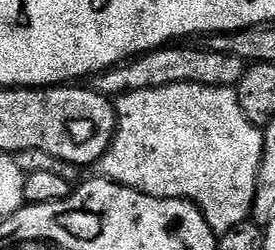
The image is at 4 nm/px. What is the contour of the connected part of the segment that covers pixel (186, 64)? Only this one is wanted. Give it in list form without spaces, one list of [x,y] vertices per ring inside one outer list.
[[[168,45],[144,55],[136,55],[135,58],[118,63],[107,71],[90,76],[89,86],[91,90],[108,97],[141,93],[141,89],[161,89],[165,85],[178,83],[238,88],[245,70],[244,59],[233,53],[213,53],[206,45],[187,46],[191,45]]]

